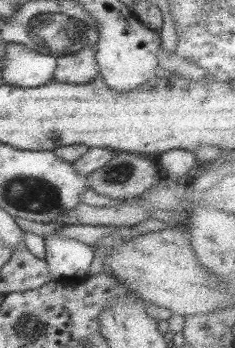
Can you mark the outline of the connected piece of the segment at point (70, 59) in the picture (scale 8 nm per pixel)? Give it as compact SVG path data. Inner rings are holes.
M96 47L57 58L54 82L87 84L99 74Z

